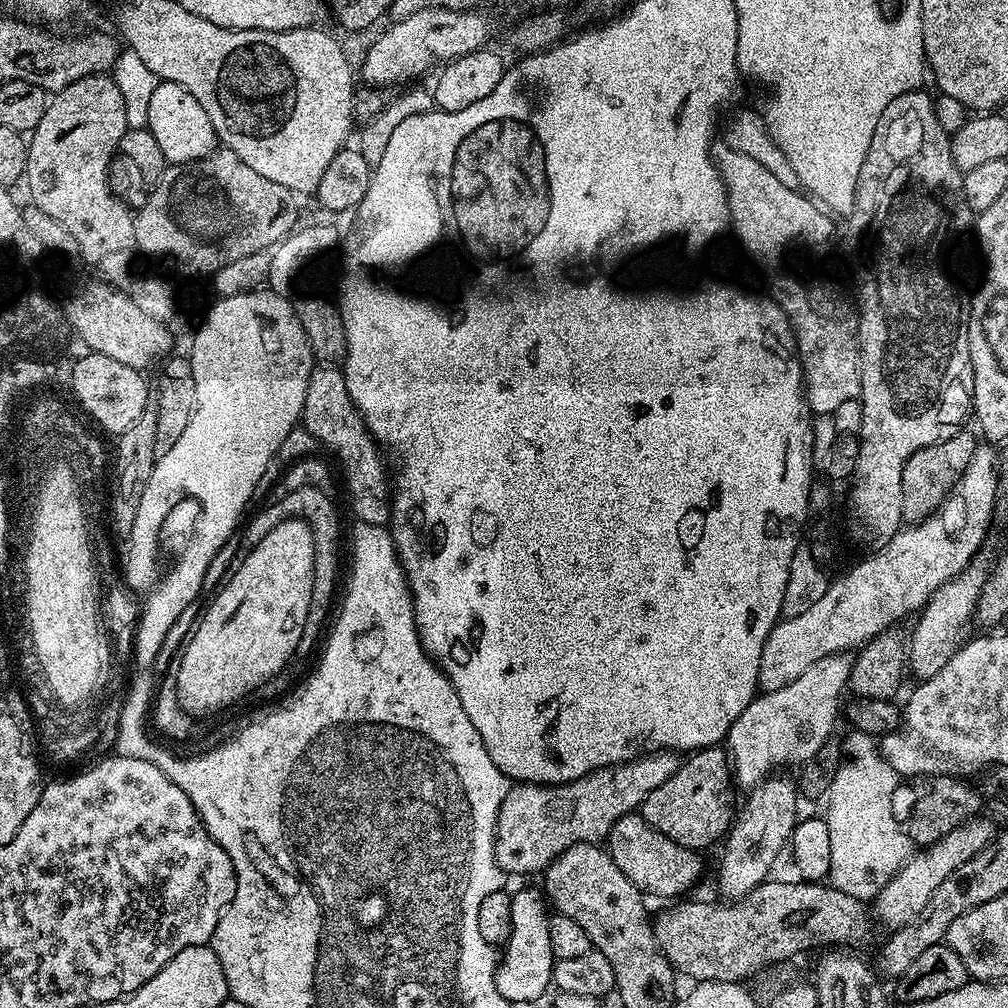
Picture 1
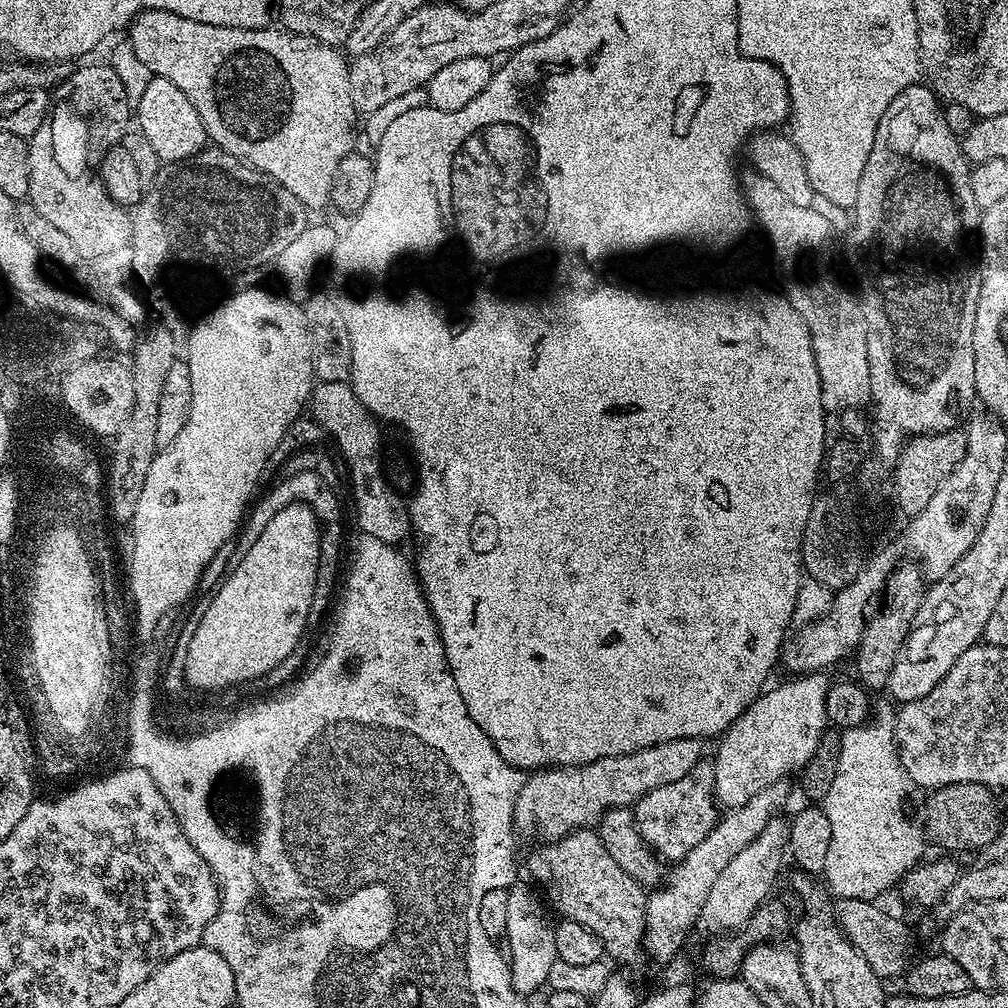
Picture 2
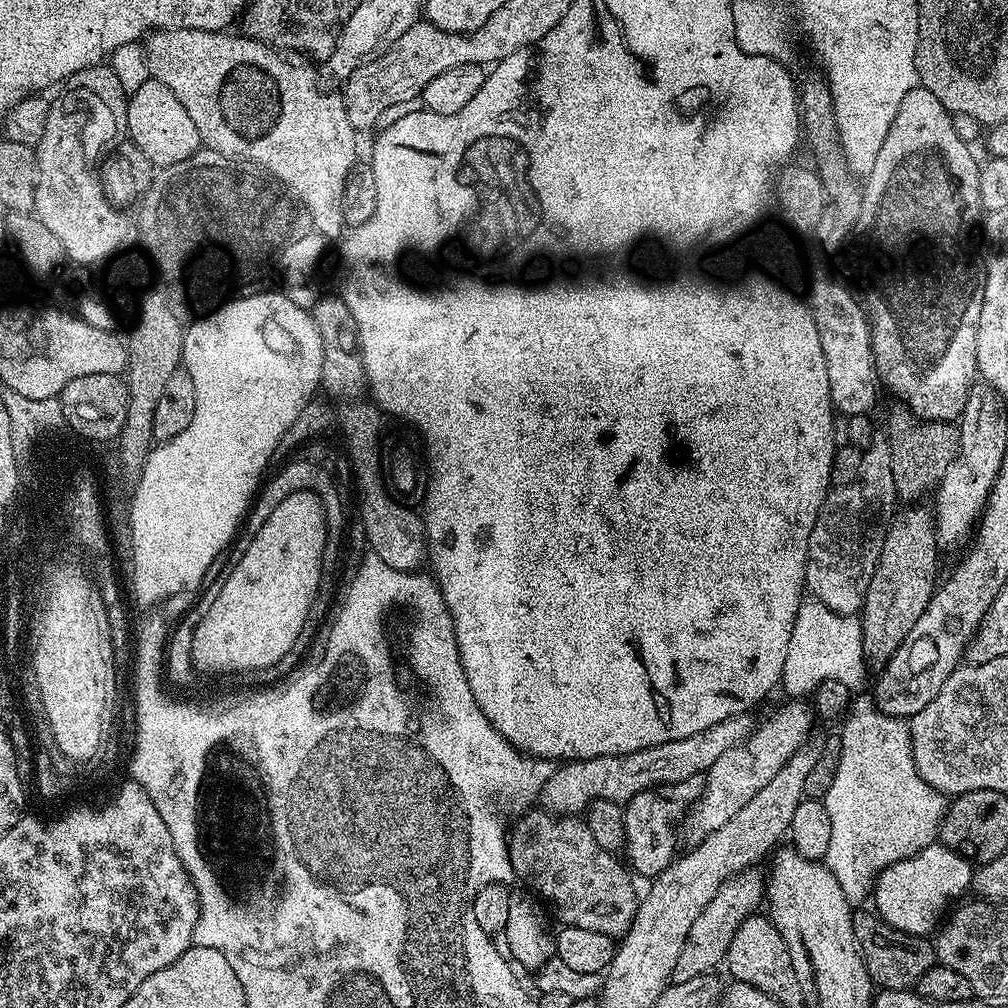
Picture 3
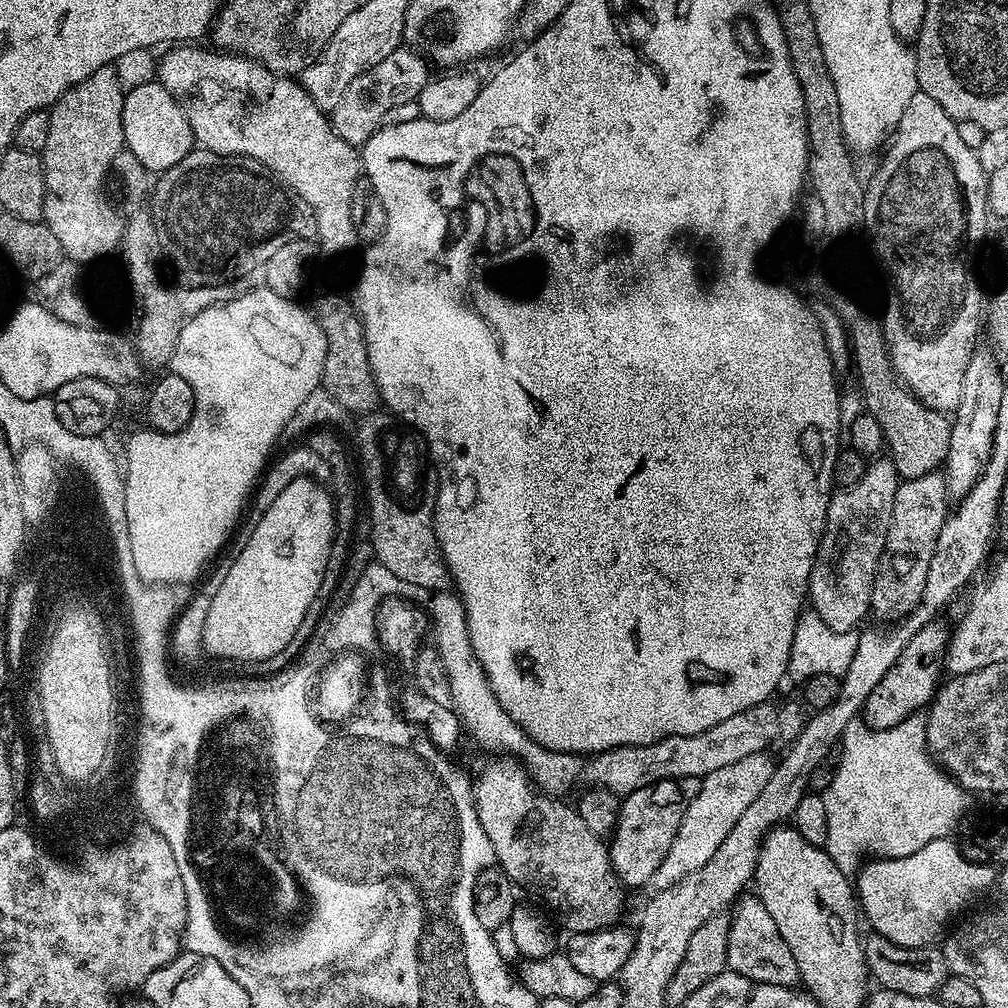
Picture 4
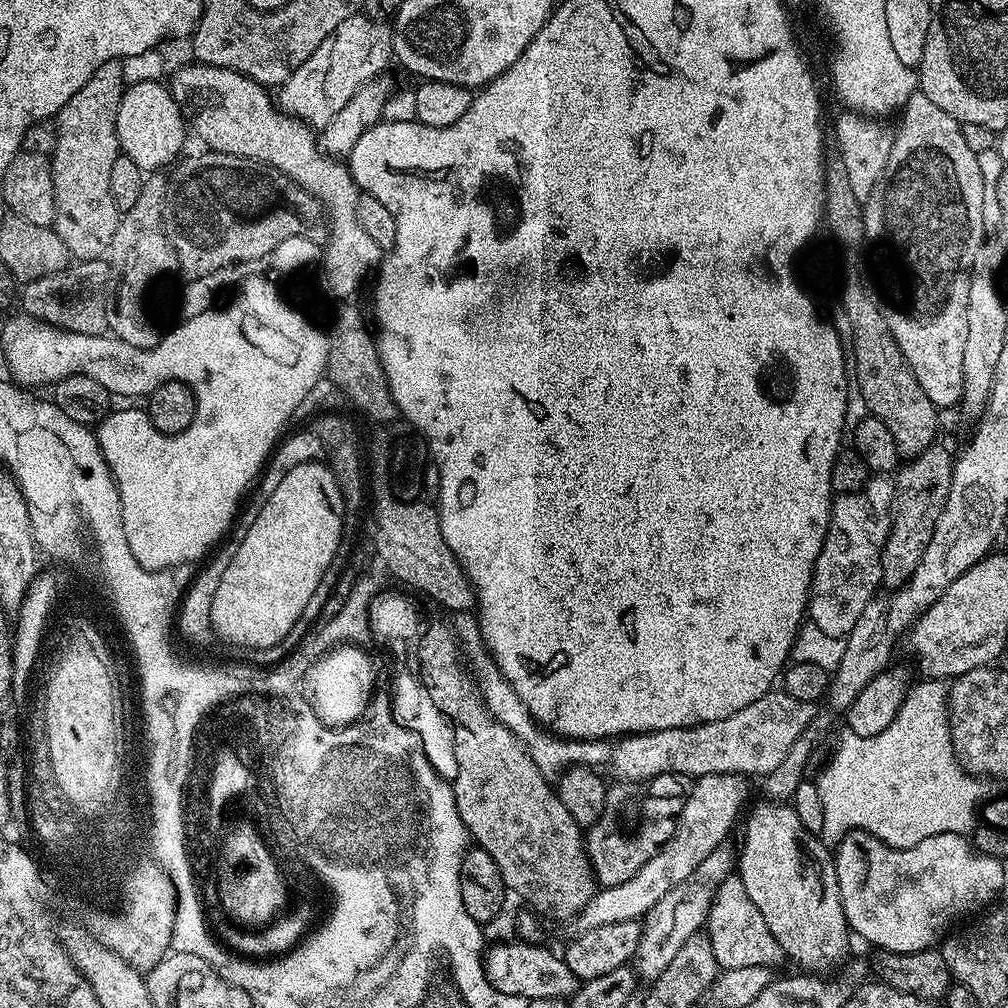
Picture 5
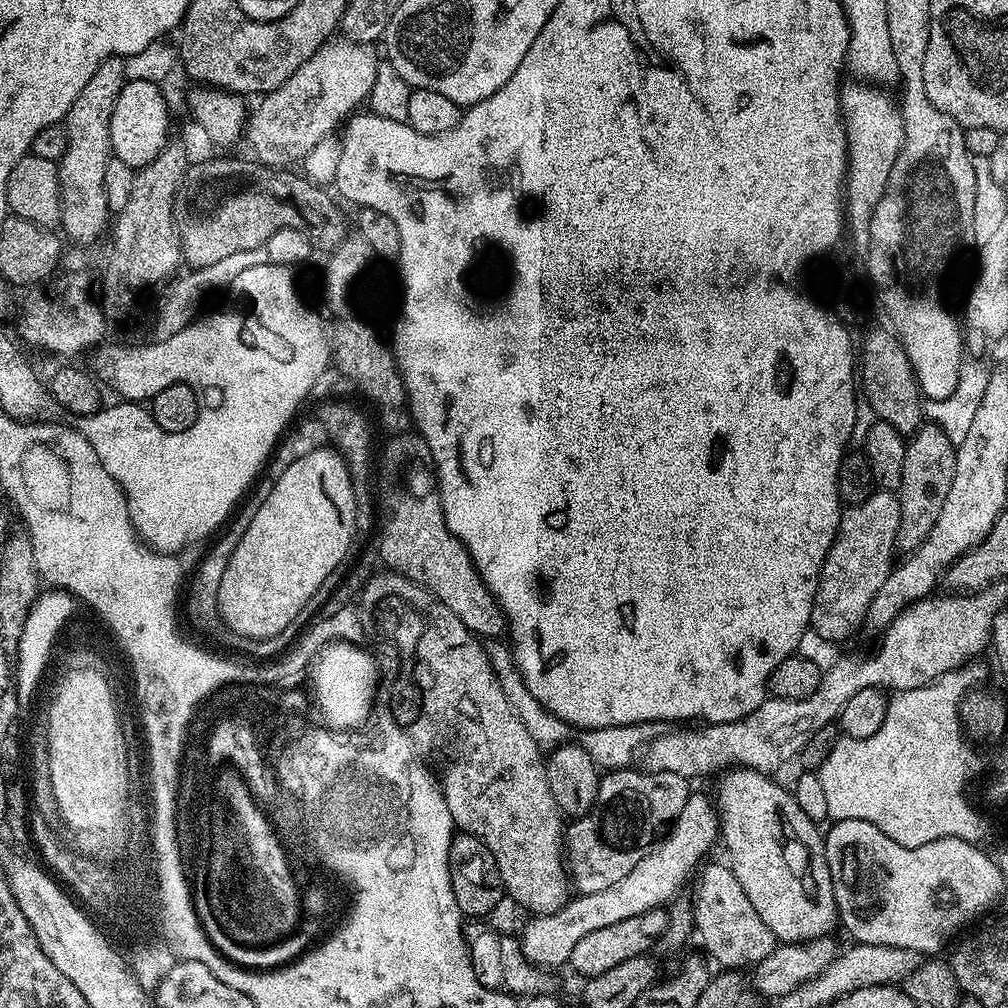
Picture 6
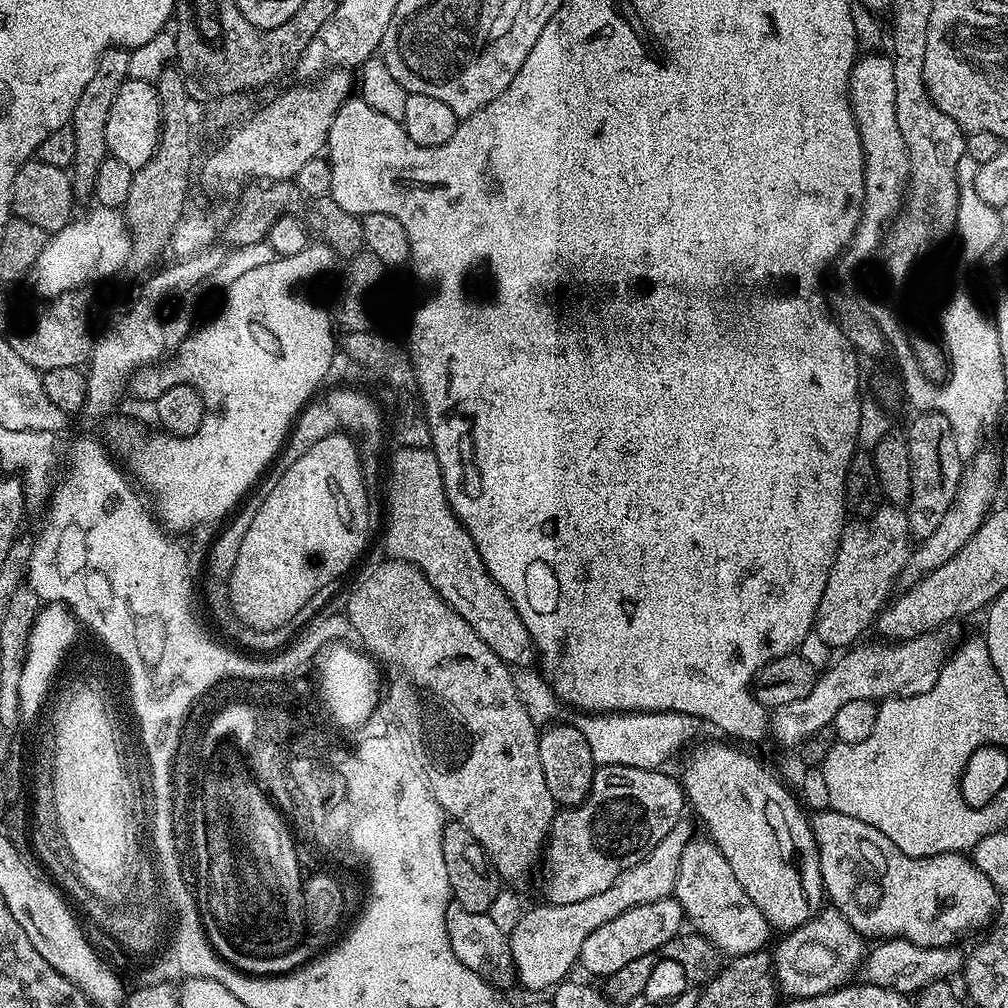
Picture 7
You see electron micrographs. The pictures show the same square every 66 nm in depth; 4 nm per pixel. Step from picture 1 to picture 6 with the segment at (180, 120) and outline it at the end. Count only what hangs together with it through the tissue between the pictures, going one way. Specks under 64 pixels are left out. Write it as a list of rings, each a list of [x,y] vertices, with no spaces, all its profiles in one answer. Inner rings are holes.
[[[127,81],[118,102],[114,102],[114,114],[110,114],[110,142],[115,159],[126,162],[134,170],[139,170],[154,162],[158,154],[168,145],[168,104],[160,93],[159,83]]]

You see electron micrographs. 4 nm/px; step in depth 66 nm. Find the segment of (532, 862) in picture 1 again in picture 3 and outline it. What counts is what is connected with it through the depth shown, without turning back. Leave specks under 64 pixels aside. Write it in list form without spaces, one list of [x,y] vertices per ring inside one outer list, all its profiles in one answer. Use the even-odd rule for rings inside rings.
[[[751,715],[731,716],[710,730],[690,734],[690,738],[678,738],[674,742],[662,742],[662,746],[650,746],[624,755],[600,755],[598,758],[567,761],[559,765],[554,775],[540,789],[541,807],[553,815],[579,815],[593,800],[613,800],[625,804],[642,790],[657,784],[673,784],[686,778],[704,776],[722,758],[726,750],[743,745],[754,727]]]

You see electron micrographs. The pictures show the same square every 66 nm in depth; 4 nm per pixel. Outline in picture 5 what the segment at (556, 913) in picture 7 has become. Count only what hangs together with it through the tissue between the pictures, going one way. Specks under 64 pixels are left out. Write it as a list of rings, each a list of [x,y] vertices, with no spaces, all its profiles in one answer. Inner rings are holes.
[[[737,773],[699,777],[689,787],[686,806],[682,806],[682,814],[678,814],[674,834],[661,846],[658,854],[654,854],[654,858],[650,858],[634,878],[626,878],[626,882],[613,888],[601,887],[575,917],[575,931],[585,932],[594,930],[594,926],[610,926],[610,922],[630,922],[647,916],[659,900],[666,898],[674,886],[686,882],[686,878],[690,878],[690,874],[694,874],[694,870],[698,870],[698,866],[702,866],[702,862],[706,862],[706,858],[727,841],[724,839],[731,834],[736,815],[745,811],[748,784],[749,781]]]

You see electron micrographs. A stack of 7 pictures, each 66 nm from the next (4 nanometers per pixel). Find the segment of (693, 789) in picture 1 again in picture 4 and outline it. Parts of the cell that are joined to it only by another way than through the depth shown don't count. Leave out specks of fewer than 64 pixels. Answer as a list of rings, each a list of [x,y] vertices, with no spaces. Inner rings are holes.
[[[660,780],[634,790],[619,801],[616,826],[610,833],[607,849],[612,870],[625,889],[636,888],[643,880],[644,883],[651,881],[654,870],[662,864],[662,858],[666,858],[666,850],[670,850],[670,842],[674,842],[674,834],[688,805],[690,792],[684,788],[687,787],[681,781]]]

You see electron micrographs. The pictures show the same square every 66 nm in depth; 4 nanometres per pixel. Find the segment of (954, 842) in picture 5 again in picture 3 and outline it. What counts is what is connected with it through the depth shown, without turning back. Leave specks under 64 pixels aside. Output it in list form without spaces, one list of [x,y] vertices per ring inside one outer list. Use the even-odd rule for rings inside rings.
[[[939,842],[929,844],[927,848],[924,848],[918,854],[914,854],[908,860],[894,862],[880,874],[876,879],[874,889],[874,901],[876,900],[877,908],[875,908],[875,911],[880,919],[885,920],[892,928],[902,930],[908,936],[927,937],[937,931],[942,917],[949,911],[948,903],[956,899],[956,901],[959,901],[961,899],[959,896],[964,891],[967,893],[971,889],[973,871],[973,865],[965,860],[964,857],[959,856],[952,848],[946,848]]]

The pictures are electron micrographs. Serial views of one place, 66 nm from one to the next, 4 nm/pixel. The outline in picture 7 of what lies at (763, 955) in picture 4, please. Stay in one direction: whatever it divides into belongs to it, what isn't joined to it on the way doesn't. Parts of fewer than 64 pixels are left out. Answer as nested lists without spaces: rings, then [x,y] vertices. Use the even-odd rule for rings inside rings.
[[[693,838],[689,840],[686,850],[682,850],[682,858],[678,862],[676,871],[676,891],[674,898],[684,907],[684,914],[689,925],[693,924],[695,931],[701,936],[705,936],[717,950],[725,957],[735,958],[765,951],[769,946],[768,932],[770,925],[768,919],[754,906],[750,894],[742,890],[742,882],[734,878],[734,870],[730,870],[730,862],[722,855],[719,848],[712,843],[711,839]]]

